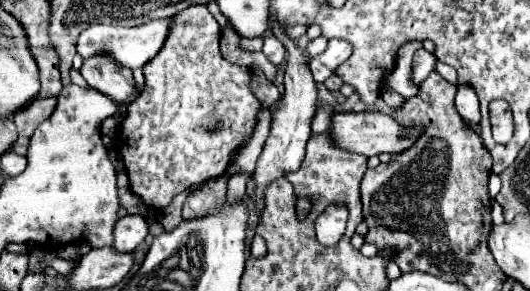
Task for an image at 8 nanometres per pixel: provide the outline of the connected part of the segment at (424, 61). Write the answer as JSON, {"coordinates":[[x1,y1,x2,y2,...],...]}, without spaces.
{"coordinates":[[417,50,415,56,413,56,413,80,415,80,415,86,419,86,427,76,429,72,435,68,435,54,427,52,427,50]]}

